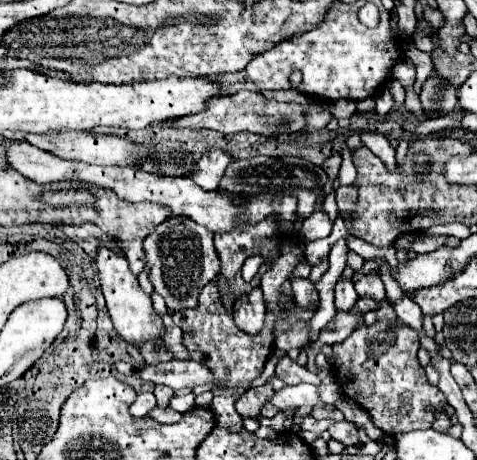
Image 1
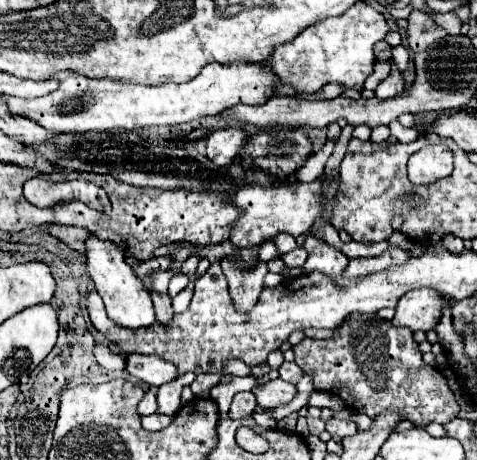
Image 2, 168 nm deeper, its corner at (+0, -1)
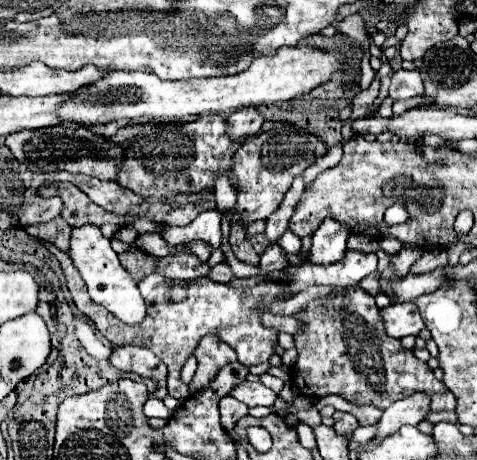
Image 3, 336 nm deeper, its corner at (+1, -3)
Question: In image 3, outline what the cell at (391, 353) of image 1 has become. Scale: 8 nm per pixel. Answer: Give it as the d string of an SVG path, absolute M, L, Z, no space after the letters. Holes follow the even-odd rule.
M351 288L347 296L335 296L335 300L323 300L319 308L307 306L307 312L293 316L305 326L295 332L295 348L299 358L293 366L293 382L307 398L323 398L337 394L351 404L371 404L387 408L395 400L403 400L415 392L431 396L431 410L455 410L455 396L445 388L441 380L433 376L433 370L417 360L411 350L405 350L399 340L387 336L379 318L375 298L361 288Z

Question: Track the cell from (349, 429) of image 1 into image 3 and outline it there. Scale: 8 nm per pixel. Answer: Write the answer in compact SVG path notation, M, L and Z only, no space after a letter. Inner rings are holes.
M345 414L341 420L337 420L337 422L335 422L335 426L333 426L333 428L335 428L339 434L345 434L345 432L353 432L357 426L359 426L357 418L355 418L353 414Z

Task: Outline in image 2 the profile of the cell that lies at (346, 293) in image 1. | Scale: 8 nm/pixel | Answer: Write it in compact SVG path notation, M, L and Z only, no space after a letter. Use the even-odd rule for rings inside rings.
M309 235L305 238L304 247L308 252L308 260L302 266L304 274L312 274L318 270L328 278L342 278L348 266L348 258L342 252L334 250L326 242Z

